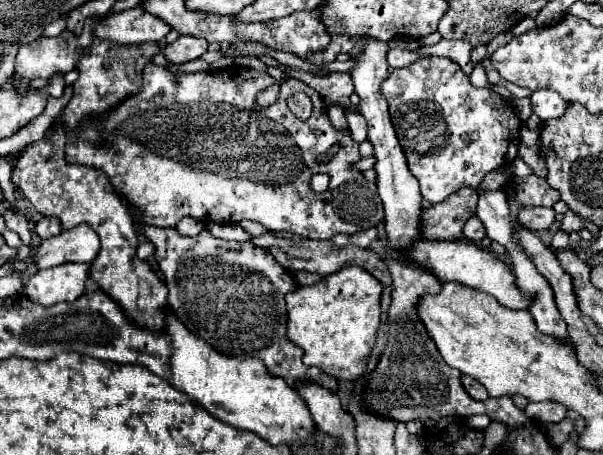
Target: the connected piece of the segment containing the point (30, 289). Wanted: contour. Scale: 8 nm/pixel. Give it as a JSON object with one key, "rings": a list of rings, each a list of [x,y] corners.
{"rings":[[[60,264],[56,268],[38,270],[24,286],[24,294],[42,306],[58,302],[74,302],[84,292],[90,276],[90,264]]]}

